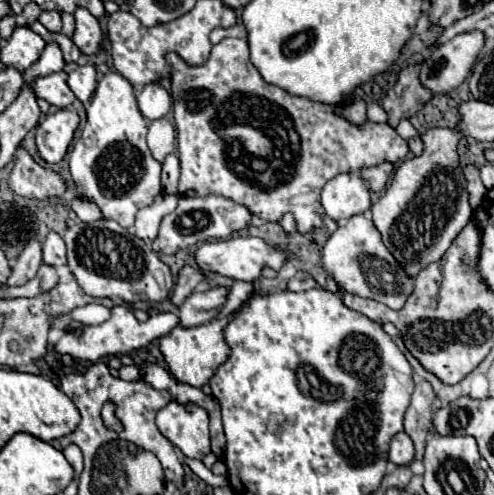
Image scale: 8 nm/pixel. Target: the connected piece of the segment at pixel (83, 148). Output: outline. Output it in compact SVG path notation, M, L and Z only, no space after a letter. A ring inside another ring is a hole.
M115 70L107 72L91 98L91 106L87 108L87 124L81 132L81 138L75 142L69 154L69 168L71 176L77 184L77 190L87 200L93 200L105 218L119 222L123 228L131 228L135 220L135 212L141 206L149 206L161 194L161 164L151 156L147 142L147 122L137 108L133 86L127 78L117 74Z

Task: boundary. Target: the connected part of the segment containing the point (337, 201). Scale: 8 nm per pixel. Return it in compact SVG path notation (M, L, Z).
M347 172L337 174L323 186L321 204L331 220L343 220L369 210L371 196L361 176L357 172Z

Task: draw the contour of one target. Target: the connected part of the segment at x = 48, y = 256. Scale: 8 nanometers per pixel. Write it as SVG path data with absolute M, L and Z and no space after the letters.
M49 232L45 242L43 242L43 260L49 266L63 266L67 264L67 256L65 256L65 242L59 234Z

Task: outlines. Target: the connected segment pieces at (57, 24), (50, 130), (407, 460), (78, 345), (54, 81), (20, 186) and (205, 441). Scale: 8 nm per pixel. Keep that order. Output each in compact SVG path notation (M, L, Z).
M45 10L39 16L39 22L49 30L49 32L61 32L61 14L55 10Z
M55 110L37 126L37 150L49 164L57 164L67 154L73 134L79 126L75 110Z
M399 432L391 440L389 460L397 466L409 466L413 460L413 442L405 432Z
M113 306L109 320L105 320L99 326L85 326L81 330L65 332L61 336L61 340L55 344L55 350L59 354L69 354L75 360L97 362L99 358L109 356L109 354L129 354L131 350L143 348L143 346L151 344L153 340L159 340L165 334L169 334L175 326L179 326L179 318L177 318L175 312L161 312L161 314L149 316L147 322L139 322L129 308L125 308L125 306Z
M55 72L55 74L49 74L49 76L41 76L41 78L35 80L33 90L35 90L37 98L43 98L43 100L47 100L49 104L53 104L57 108L67 108L77 98L69 90L65 80L67 80L65 72Z
M19 146L15 154L15 166L9 174L9 188L25 198L47 200L61 196L67 186L61 174L41 166L23 146Z
M171 400L169 406L157 412L157 428L169 438L187 458L203 458L211 452L209 416L197 404L181 404Z

